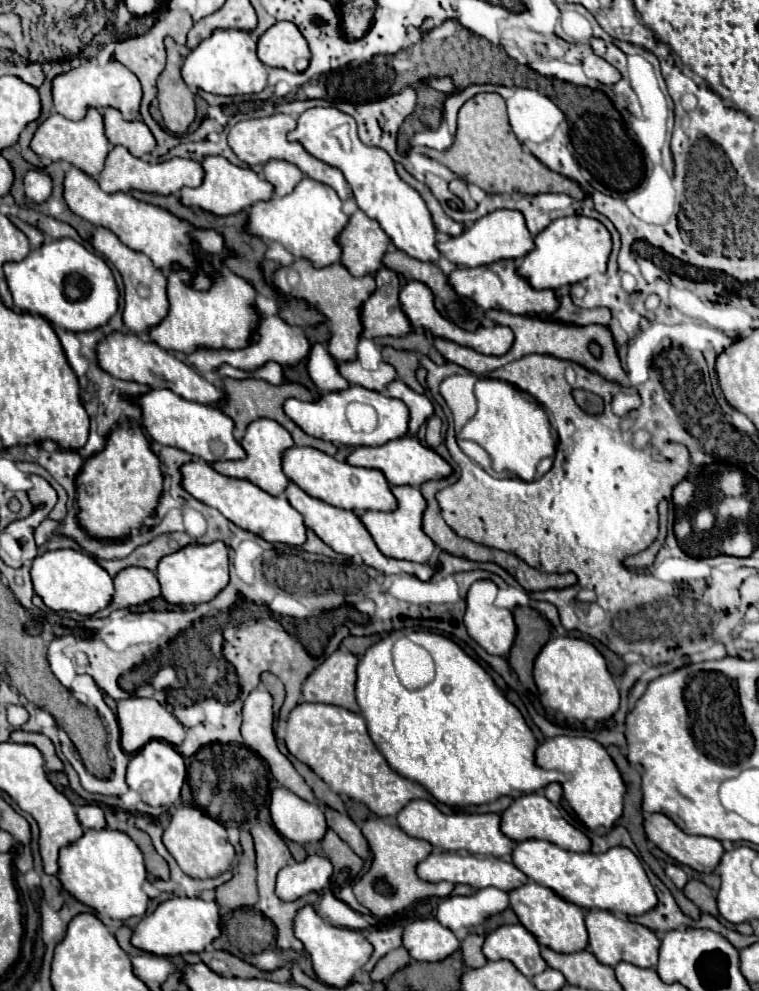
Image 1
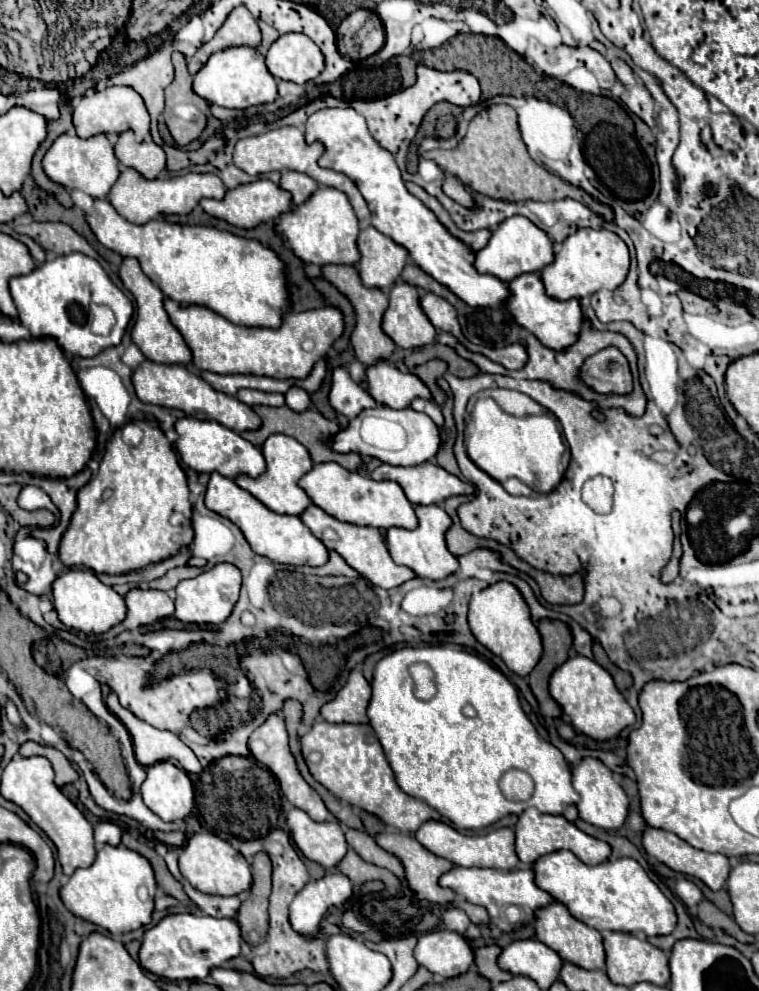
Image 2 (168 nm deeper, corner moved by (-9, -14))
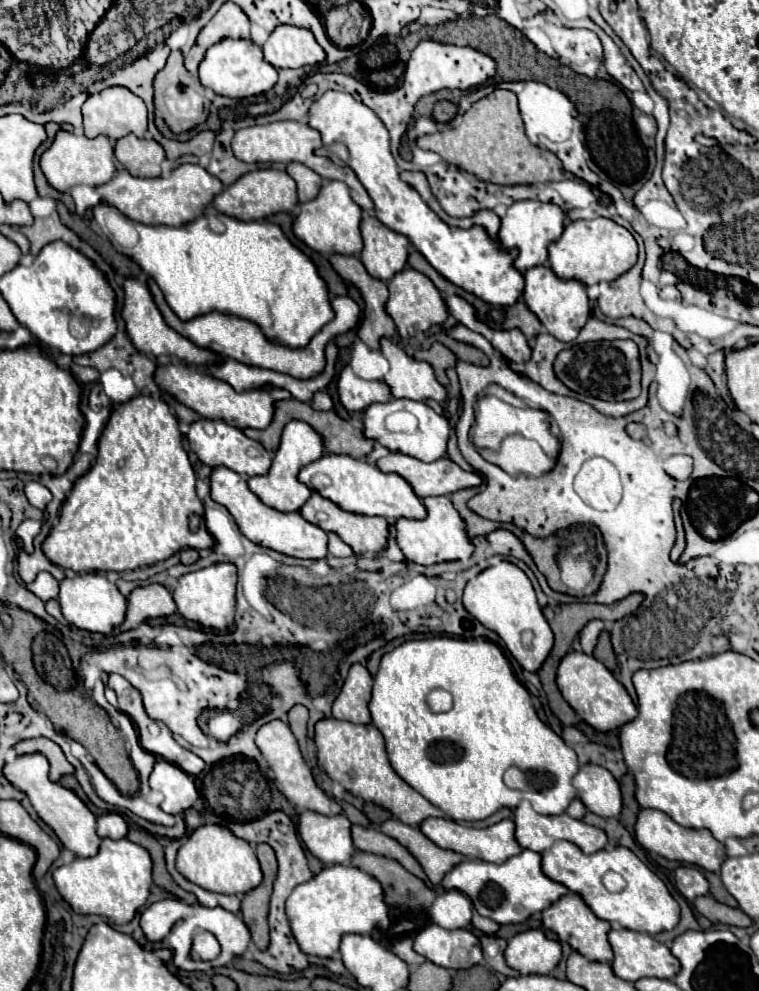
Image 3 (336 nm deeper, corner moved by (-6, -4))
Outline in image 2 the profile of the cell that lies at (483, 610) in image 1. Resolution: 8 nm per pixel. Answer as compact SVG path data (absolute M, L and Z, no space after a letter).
M496 582L474 594L470 600L468 622L476 640L494 654L498 654L504 664L518 676L528 676L538 664L542 656L542 638L530 618L528 604L524 602L520 590L514 584Z

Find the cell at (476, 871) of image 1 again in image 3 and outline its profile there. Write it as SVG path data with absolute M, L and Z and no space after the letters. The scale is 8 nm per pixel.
M523 850L521 854L505 860L503 864L463 860L445 874L441 886L445 890L453 888L467 894L481 916L493 918L499 924L523 922L529 916L549 908L555 900L569 892L563 884L553 882L541 872L541 856L531 850Z

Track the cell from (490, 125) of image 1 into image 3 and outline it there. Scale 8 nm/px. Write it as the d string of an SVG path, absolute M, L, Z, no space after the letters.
M495 90L489 96L475 102L465 114L457 128L421 136L419 148L439 154L447 164L475 174L479 180L517 186L517 184L545 184L561 182L569 178L561 160L545 148L533 146L523 130L523 120L517 108L517 96L509 90Z

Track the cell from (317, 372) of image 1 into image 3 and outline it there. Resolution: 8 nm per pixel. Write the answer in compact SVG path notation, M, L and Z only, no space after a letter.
M345 366L341 370L339 380L337 380L337 392L339 392L341 404L351 412L365 410L373 402L391 400L391 392L389 392L387 384L377 382L377 380L373 380L373 382L361 380L353 374L351 366Z

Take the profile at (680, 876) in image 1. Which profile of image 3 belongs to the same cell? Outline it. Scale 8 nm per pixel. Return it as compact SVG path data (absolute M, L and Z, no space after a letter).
M681 866L675 870L675 886L689 902L709 892L709 884L705 876L697 868L691 868L691 866Z

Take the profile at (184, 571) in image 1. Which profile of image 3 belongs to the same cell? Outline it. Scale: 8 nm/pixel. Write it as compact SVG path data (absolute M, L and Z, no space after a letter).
M217 562L207 568L183 574L179 578L177 588L173 590L173 600L187 620L199 622L203 626L211 626L217 630L225 630L233 624L235 616L235 584L237 584L237 568L231 562Z

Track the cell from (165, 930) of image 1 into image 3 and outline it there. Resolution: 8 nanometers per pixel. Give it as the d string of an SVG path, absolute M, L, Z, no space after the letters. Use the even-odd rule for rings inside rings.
M161 900L161 902L151 904L141 914L141 928L143 928L143 934L145 934L145 938L149 942L159 942L163 948L169 948L173 952L173 964L179 970L187 970L187 972L227 966L233 960L233 956L245 952L245 948L247 948L247 944L251 940L247 926L243 924L243 920L237 914L227 912L223 908L205 908L201 904L185 904L181 900ZM199 930L211 932L221 944L221 954L215 960L211 960L211 962L193 960L191 954L189 954L193 934L199 932Z

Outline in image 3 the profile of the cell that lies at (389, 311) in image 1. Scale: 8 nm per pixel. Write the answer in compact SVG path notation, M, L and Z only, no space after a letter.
M403 268L401 272L397 272L387 282L387 286L389 286L387 314L393 318L393 322L397 326L397 332L403 340L415 336L417 332L427 332L431 326L447 320L449 314L447 314L447 308L443 304L443 298L439 294L439 290L421 272L415 272L413 268Z

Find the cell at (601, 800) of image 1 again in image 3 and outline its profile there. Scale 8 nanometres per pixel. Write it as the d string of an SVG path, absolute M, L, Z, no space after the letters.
M585 764L573 778L573 786L585 808L597 816L611 818L621 812L621 790L609 770L597 764Z

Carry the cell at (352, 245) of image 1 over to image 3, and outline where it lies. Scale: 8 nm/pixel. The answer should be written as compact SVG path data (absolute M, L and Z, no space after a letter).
M375 216L361 220L361 234L361 260L371 276L387 282L405 268L409 240L403 234L389 230Z

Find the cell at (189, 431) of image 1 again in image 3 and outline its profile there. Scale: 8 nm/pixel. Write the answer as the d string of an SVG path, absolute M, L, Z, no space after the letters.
M199 418L189 426L187 432L187 440L189 440L189 448L197 454L197 458L215 468L215 466L227 466L231 470L235 470L241 476L257 476L257 474L267 474L271 468L271 452L265 450L259 442L247 438L239 428L229 426L223 420L213 420L213 432L207 430L207 426L211 424L211 420Z

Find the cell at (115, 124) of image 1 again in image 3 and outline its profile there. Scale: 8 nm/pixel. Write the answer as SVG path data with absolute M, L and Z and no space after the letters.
M127 134L115 142L115 158L139 178L155 178L161 174L161 162L165 152L159 142L153 138L137 138L135 134Z

